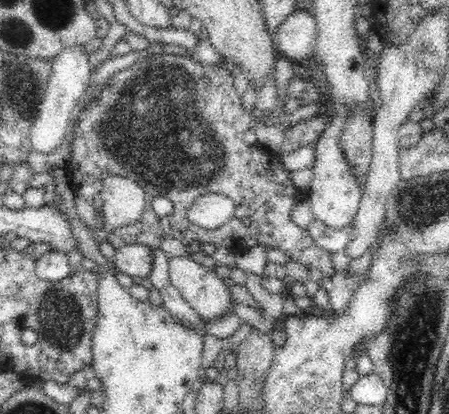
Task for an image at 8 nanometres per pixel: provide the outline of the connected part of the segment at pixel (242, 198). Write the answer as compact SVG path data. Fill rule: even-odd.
M161 52L149 55L129 68L114 73L106 82L99 98L85 108L79 126L75 129L69 160L65 167L73 191L89 201L97 211L101 211L102 181L108 176L124 176L143 186L146 206L139 220L115 228L108 234L107 241L115 249L131 243L159 248L163 236L173 236L184 245L187 245L187 237L201 243L226 246L235 254L244 253L257 244L264 244L269 249L282 250L289 259L297 261L305 268L311 265L320 270L323 276L333 276L336 272L331 265L331 252L319 248L308 235L307 229L291 220L291 211L297 203L299 189L291 179L291 172L285 169L279 160L279 156L285 152L289 153L307 144L313 145L327 130L331 120L329 114L322 113L287 130L282 135L282 146L277 154L259 144L249 146L243 141L243 134L247 127L252 126L251 120L241 105L242 95L233 87L233 77L227 65L229 64L222 62L213 66L203 66L189 57ZM203 192L222 194L234 202L233 216L215 230L205 230L186 220L186 209ZM160 196L165 196L173 202L173 212L163 218L154 214L151 207L155 197Z

